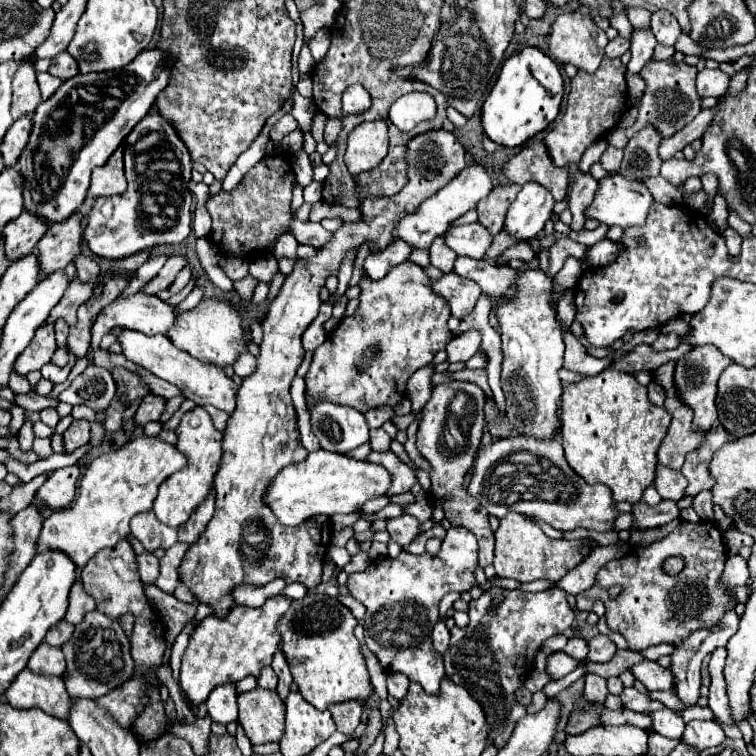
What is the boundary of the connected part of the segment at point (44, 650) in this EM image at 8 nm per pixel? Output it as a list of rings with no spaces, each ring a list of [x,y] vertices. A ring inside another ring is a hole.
[[[39,644],[39,648],[31,654],[27,668],[35,674],[45,674],[45,676],[63,676],[65,672],[65,660],[63,660],[63,652],[61,648]]]

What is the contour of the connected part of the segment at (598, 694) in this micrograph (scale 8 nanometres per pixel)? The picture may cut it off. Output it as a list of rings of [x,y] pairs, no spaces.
[[[587,674],[585,692],[583,692],[583,694],[585,694],[585,698],[587,698],[589,702],[603,706],[605,696],[609,694],[609,692],[607,692],[607,682],[605,682],[605,678],[601,678],[601,676],[597,676],[597,674]]]

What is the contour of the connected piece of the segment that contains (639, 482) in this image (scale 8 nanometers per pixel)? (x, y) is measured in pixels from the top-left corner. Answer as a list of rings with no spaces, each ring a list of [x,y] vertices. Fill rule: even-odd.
[[[613,368],[603,370],[597,376],[585,376],[579,384],[569,384],[563,388],[561,410],[559,410],[559,430],[561,444],[567,464],[587,482],[605,484],[611,488],[615,502],[639,502],[645,488],[655,480],[657,468],[657,448],[667,434],[671,414],[665,408],[653,406],[647,398],[647,388],[637,384],[633,374],[619,372]]]

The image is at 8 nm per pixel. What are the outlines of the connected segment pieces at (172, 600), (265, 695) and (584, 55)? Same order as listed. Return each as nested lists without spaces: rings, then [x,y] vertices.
[[[143,584],[143,588],[145,588],[145,596],[149,598],[151,606],[159,612],[159,616],[161,616],[161,620],[165,624],[165,638],[167,638],[167,642],[173,646],[175,638],[179,636],[183,626],[195,616],[197,604],[179,602],[175,596],[165,594],[163,590],[159,590],[153,584]]]
[[[253,688],[237,698],[237,706],[237,724],[245,730],[251,744],[267,744],[281,740],[285,704],[275,692]]]
[[[567,12],[553,22],[553,30],[549,34],[549,56],[559,64],[573,64],[577,70],[591,74],[599,68],[601,58],[605,56],[607,42],[609,40],[605,32],[593,24],[591,16],[579,12]]]

